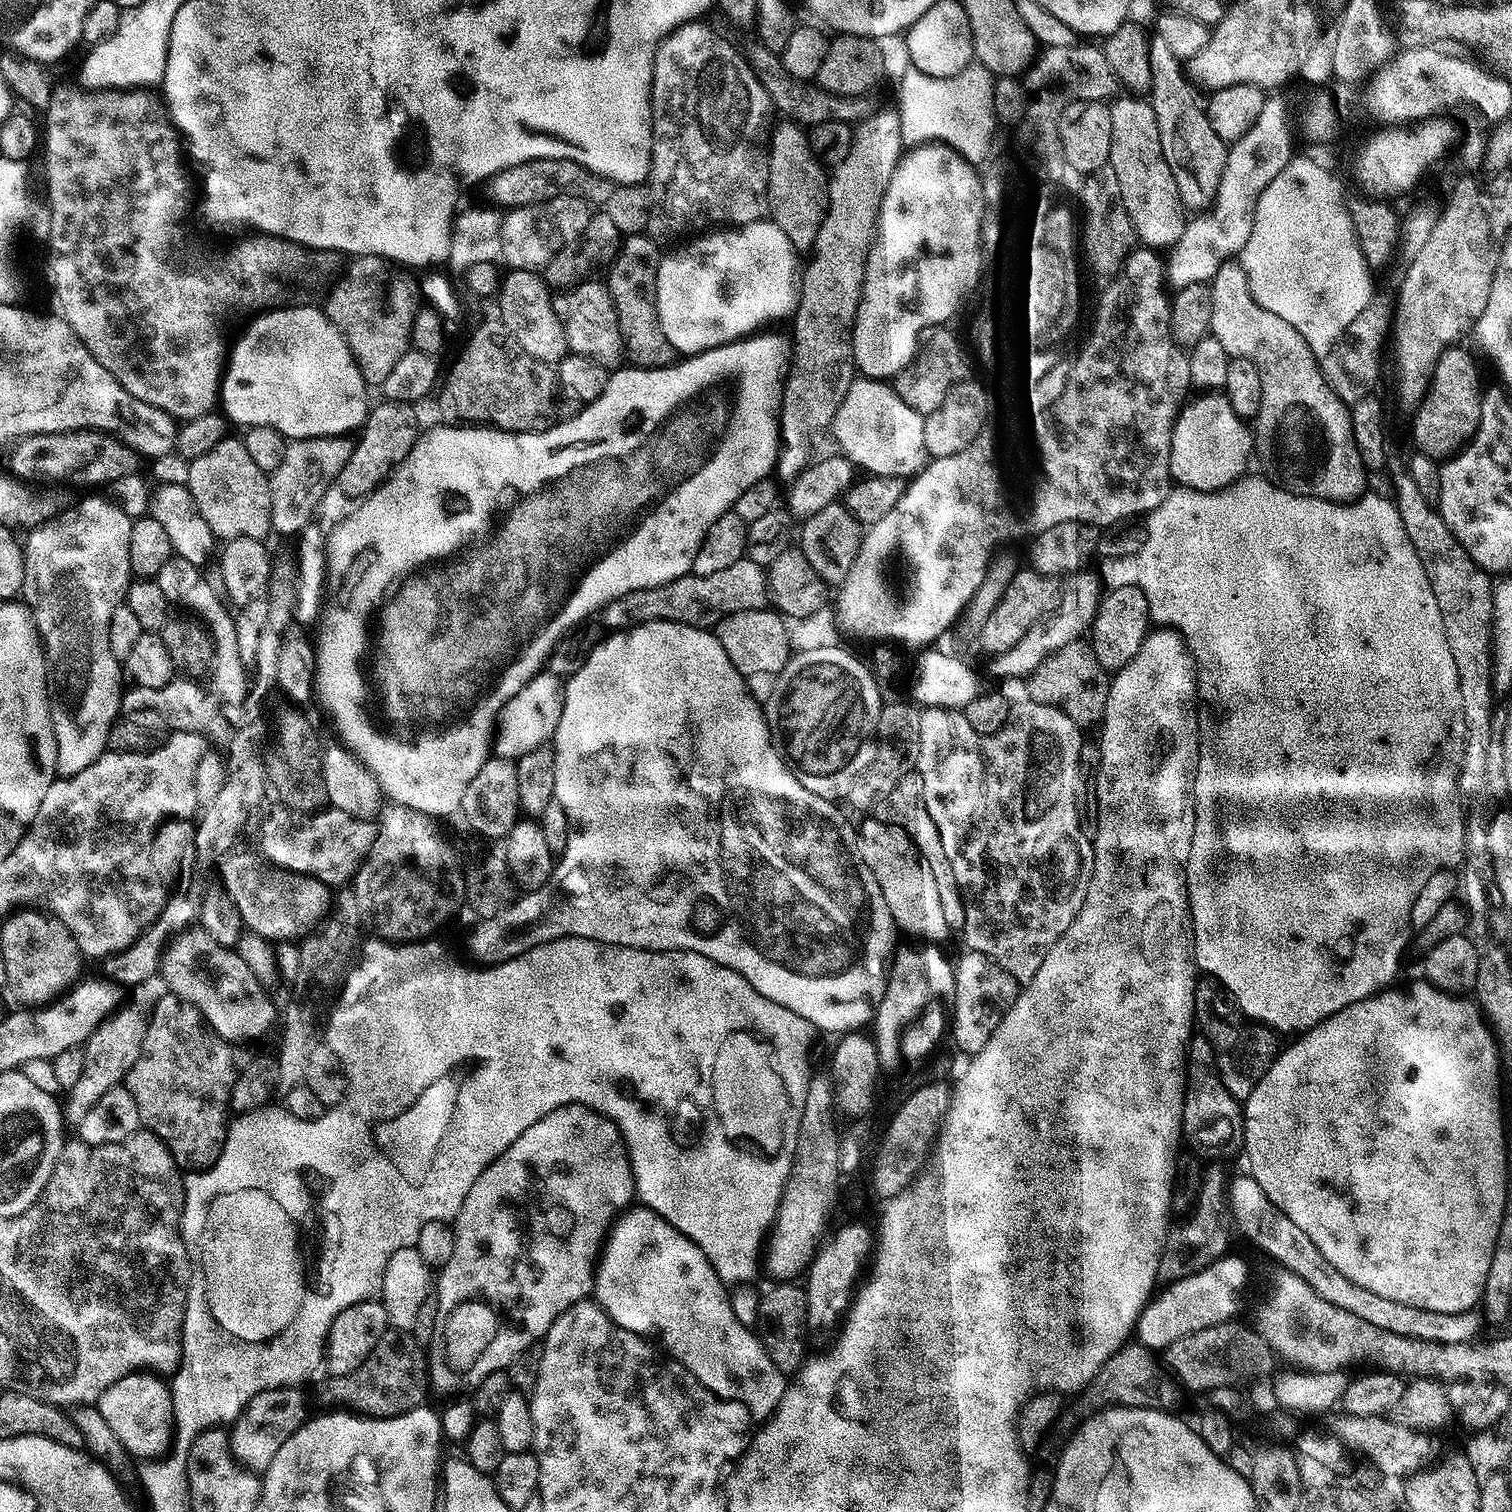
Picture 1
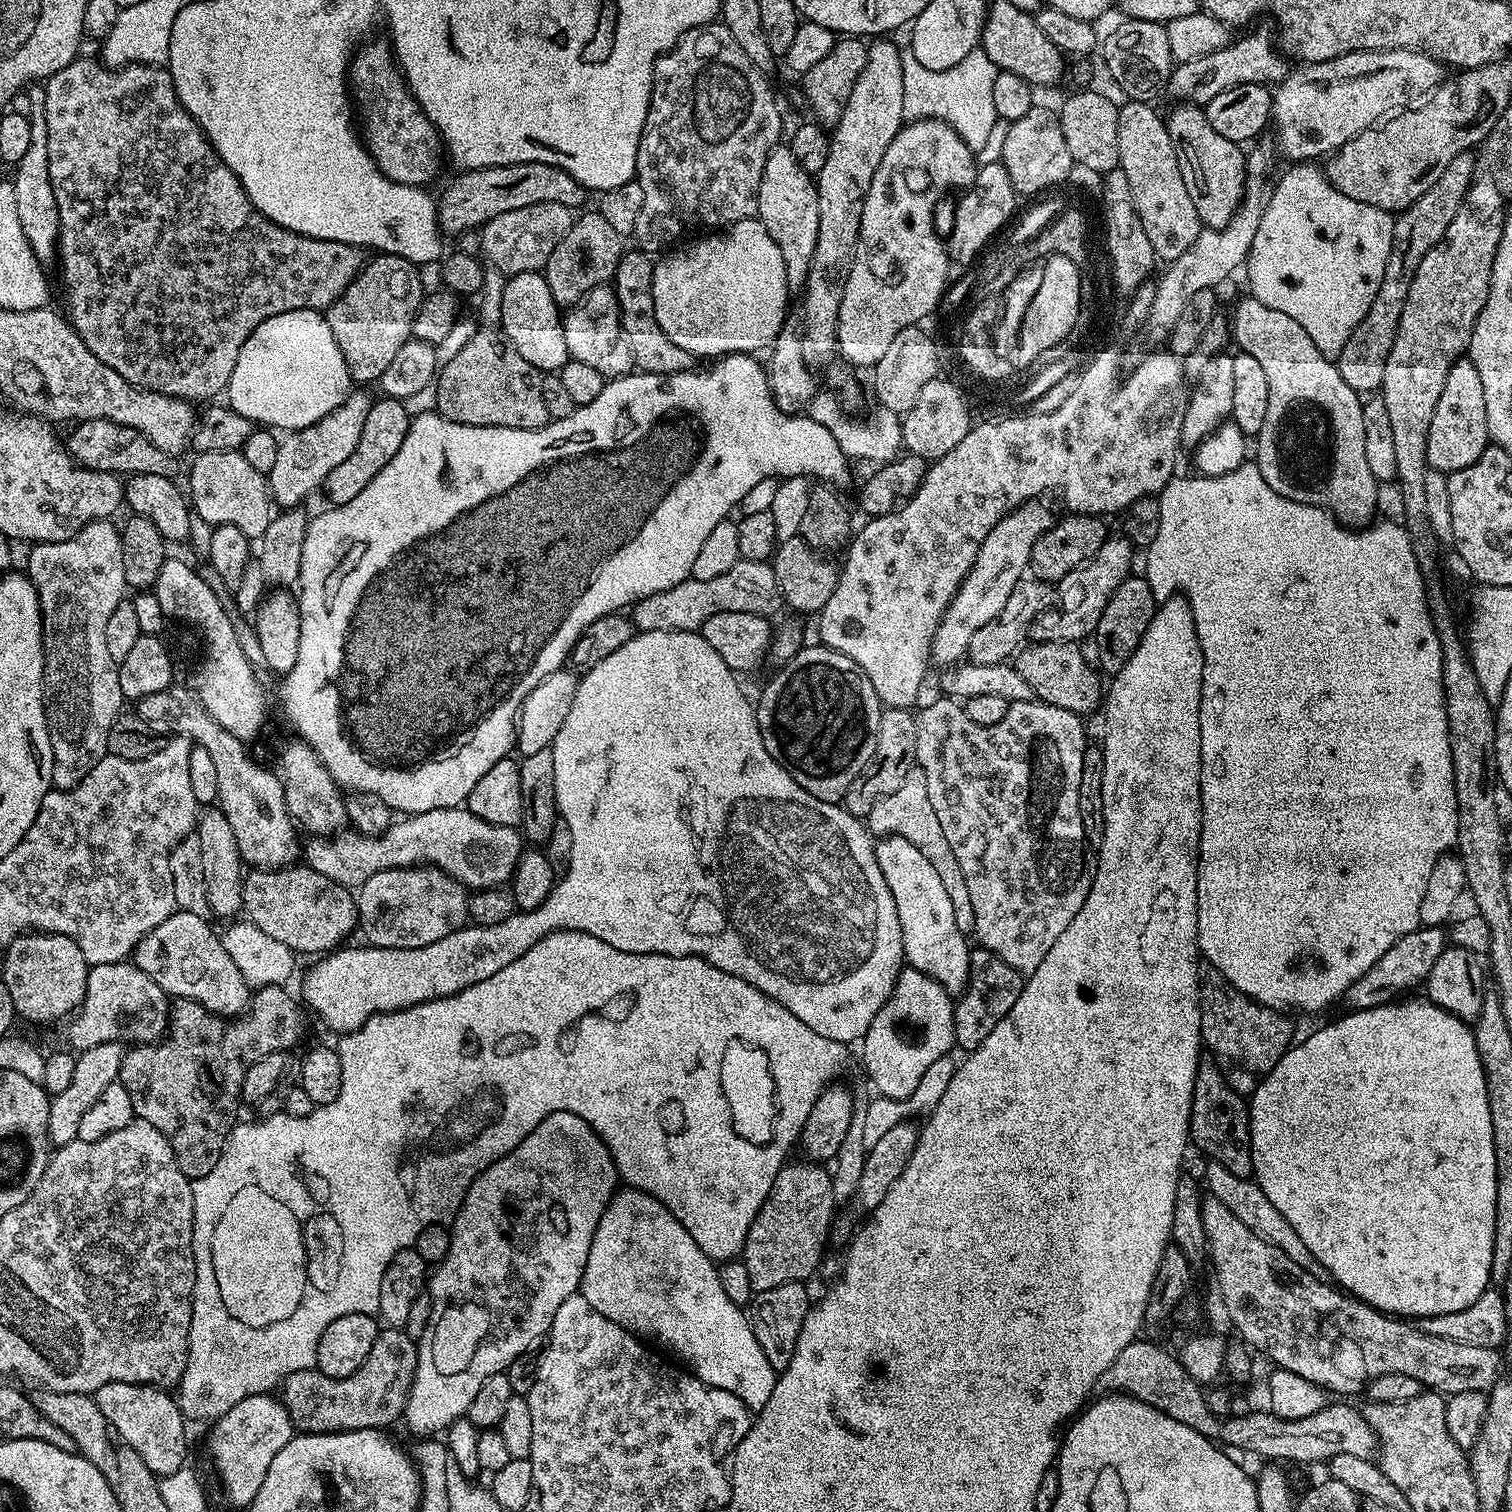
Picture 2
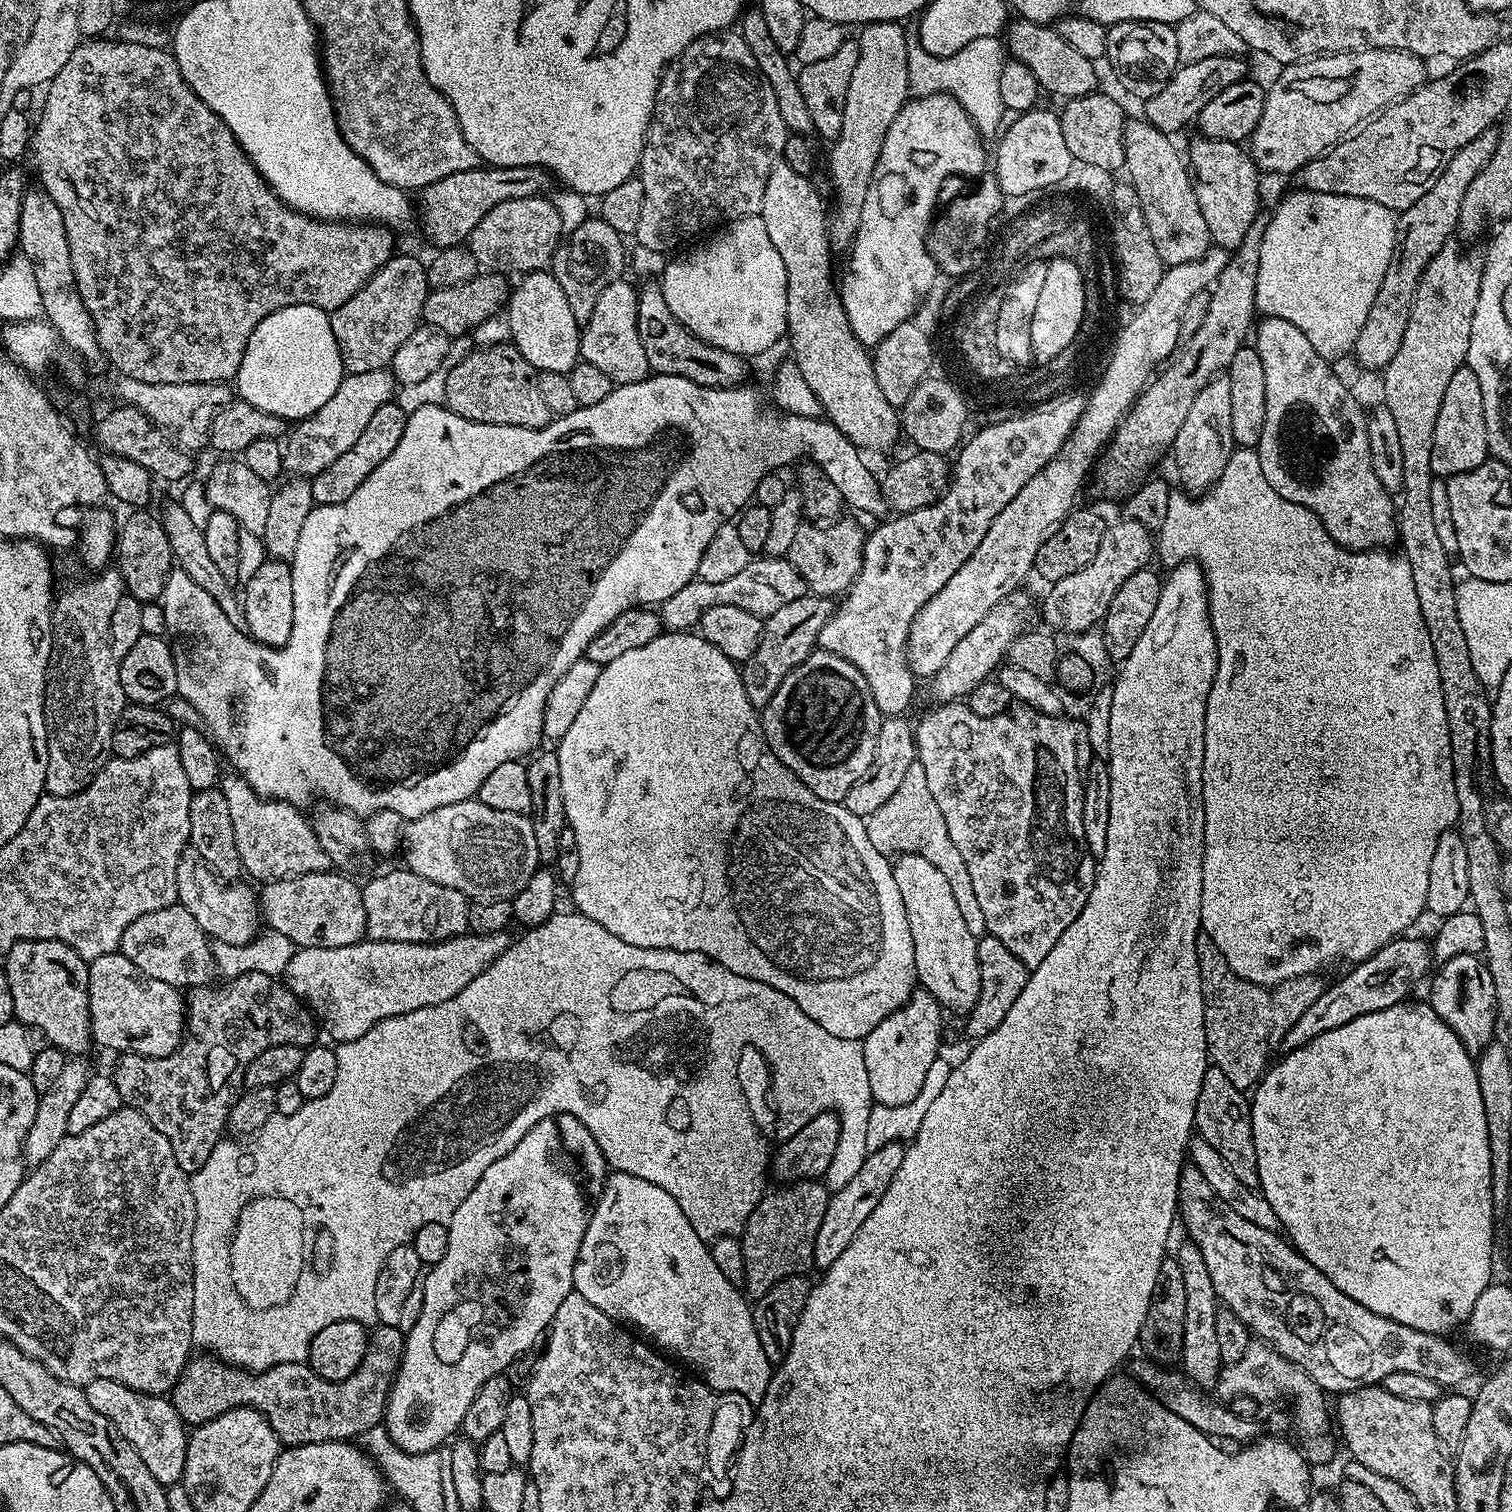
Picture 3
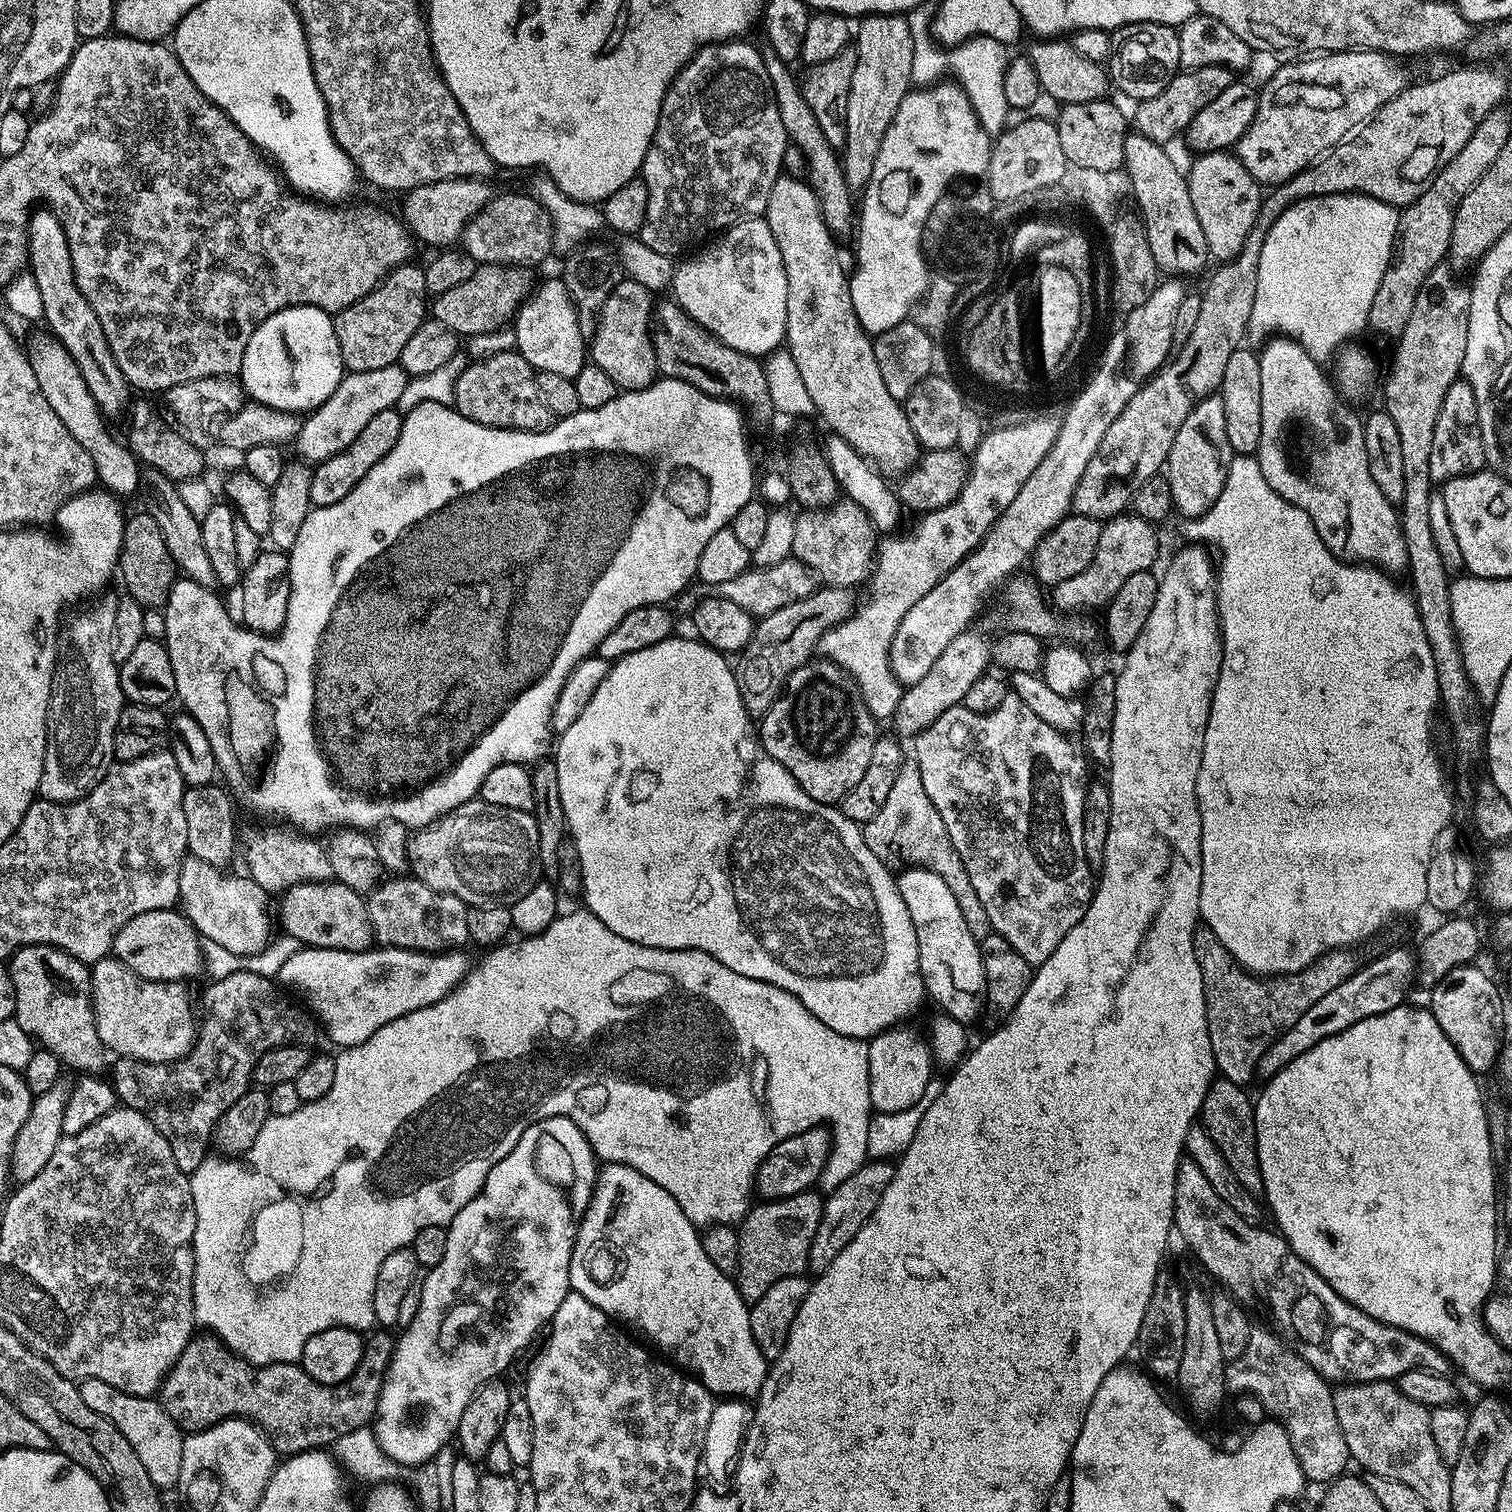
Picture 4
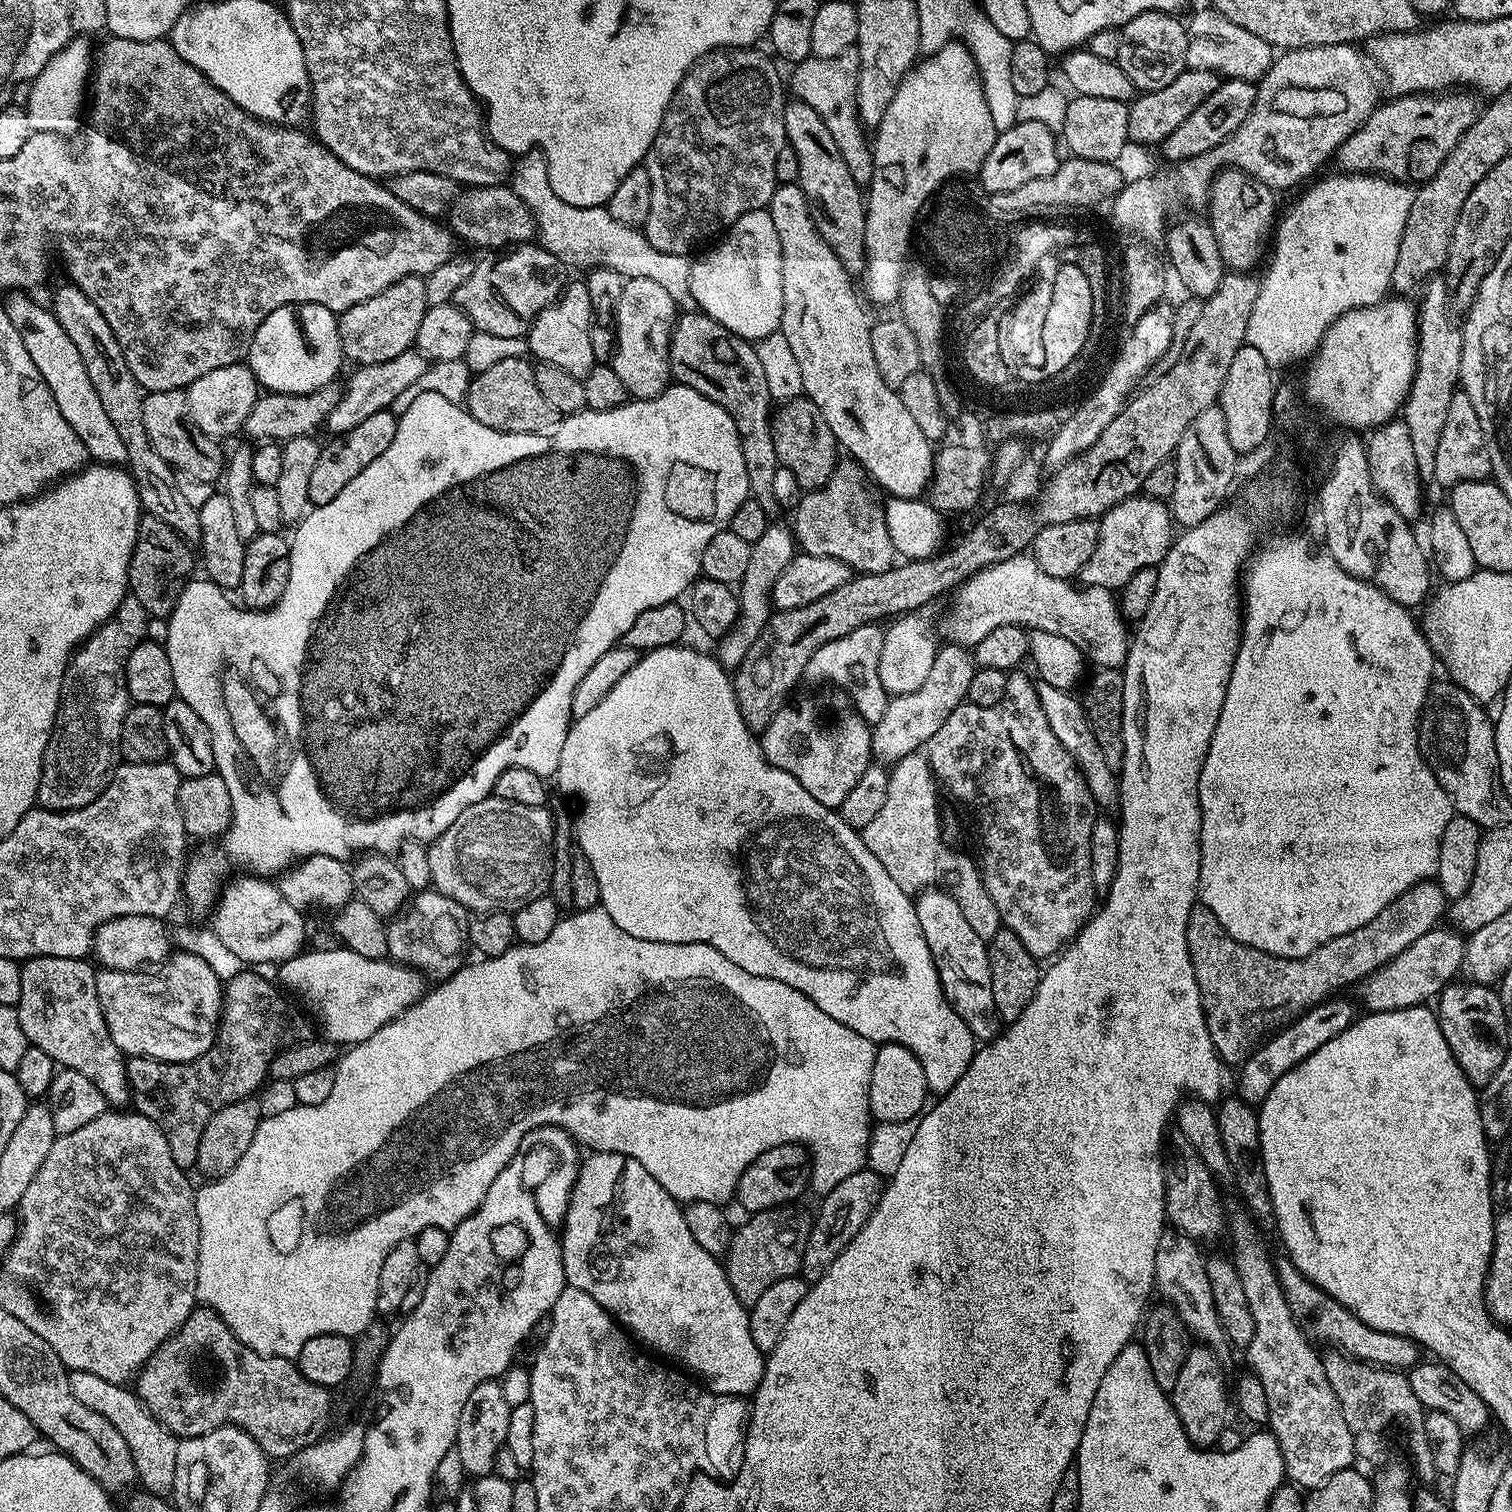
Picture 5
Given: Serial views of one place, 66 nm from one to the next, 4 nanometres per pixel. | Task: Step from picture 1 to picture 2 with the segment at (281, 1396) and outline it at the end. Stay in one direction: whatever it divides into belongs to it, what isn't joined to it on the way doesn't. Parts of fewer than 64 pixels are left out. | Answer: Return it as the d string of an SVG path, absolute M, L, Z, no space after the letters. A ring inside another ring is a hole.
M265 1394L242 1398L238 1406L230 1406L230 1410L226 1410L226 1414L222 1414L211 1428L208 1452L212 1455L220 1488L236 1510L242 1510L247 1504L251 1504L254 1494L262 1490L266 1470L270 1470L270 1462L274 1462L278 1450L282 1450L282 1446L292 1440L292 1419L281 1400L275 1395Z

